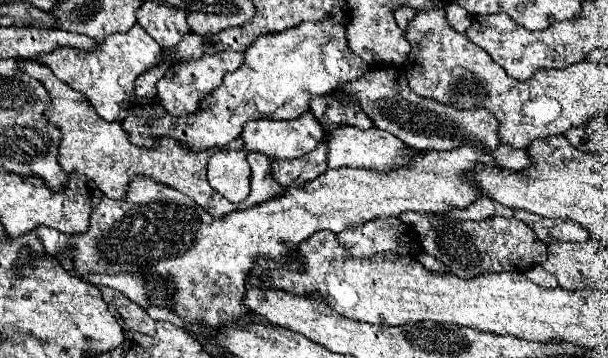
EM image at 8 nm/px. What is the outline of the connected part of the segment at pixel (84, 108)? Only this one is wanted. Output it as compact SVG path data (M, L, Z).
M24 60L20 62L22 70L30 76L34 76L36 80L40 80L48 94L50 94L50 108L46 112L48 120L52 124L56 124L62 130L62 144L60 144L60 154L58 154L58 162L60 166L70 174L70 172L82 172L88 178L92 178L96 182L96 186L102 190L104 196L108 196L110 200L120 200L132 178L134 176L146 176L158 184L166 184L186 196L190 196L198 206L202 206L204 210L212 210L214 218L224 218L226 214L234 212L234 210L246 210L250 206L268 202L276 196L282 196L286 190L282 186L278 186L278 182L274 182L274 176L270 174L270 166L272 166L272 158L266 154L258 154L258 152L248 153L248 163L251 168L251 190L250 196L242 202L242 204L232 204L228 202L222 194L218 194L206 178L206 164L208 158L212 156L214 150L206 150L206 152L190 152L186 150L182 144L174 142L172 138L162 138L160 144L152 150L142 150L138 146L134 146L128 140L128 134L122 130L122 122L108 122L102 120L90 106L90 102L76 90L72 90L70 86L66 86L64 82L60 82L50 68L38 64L38 62L30 62Z

